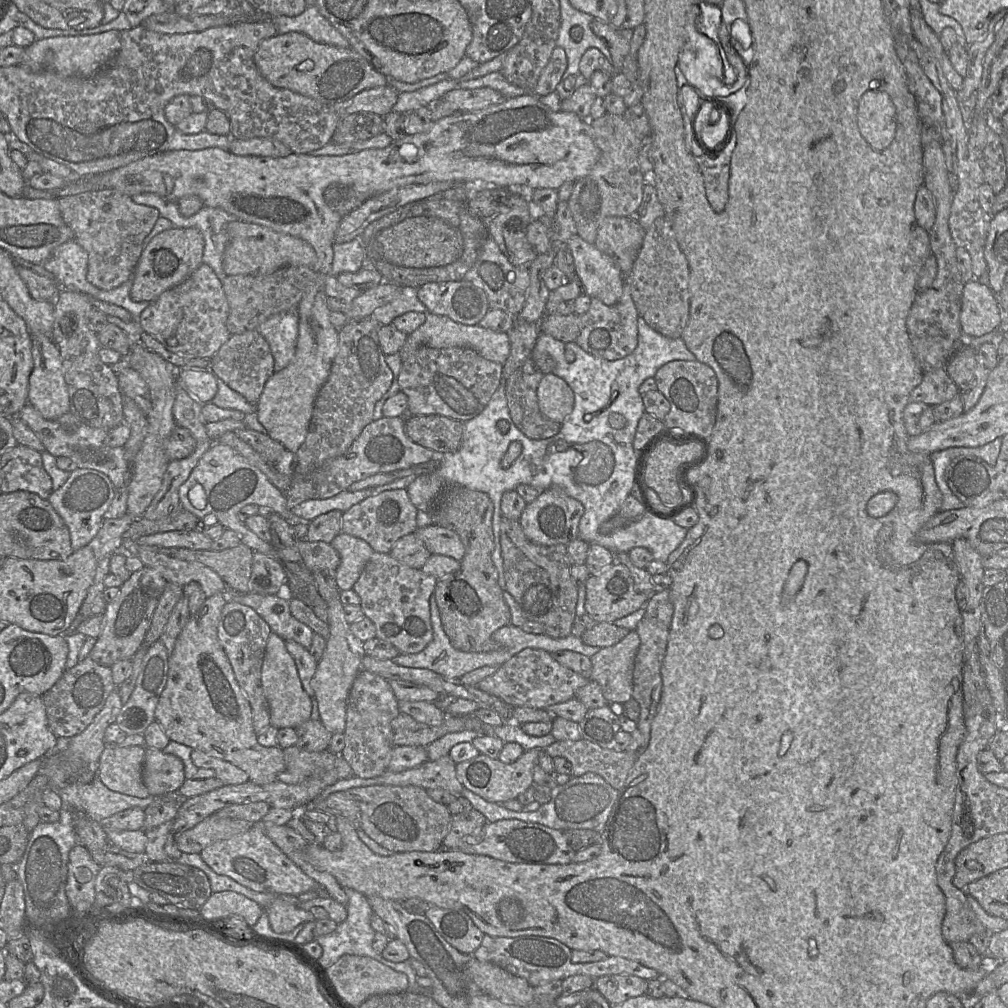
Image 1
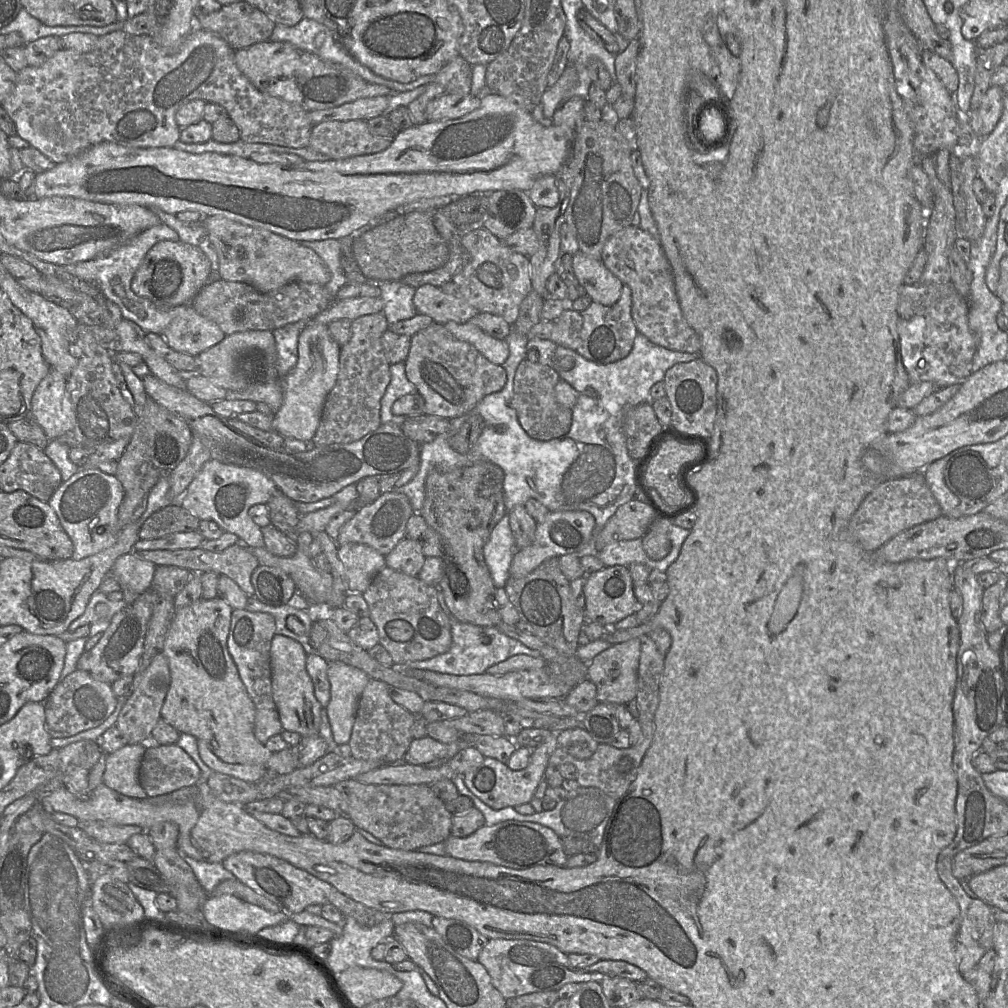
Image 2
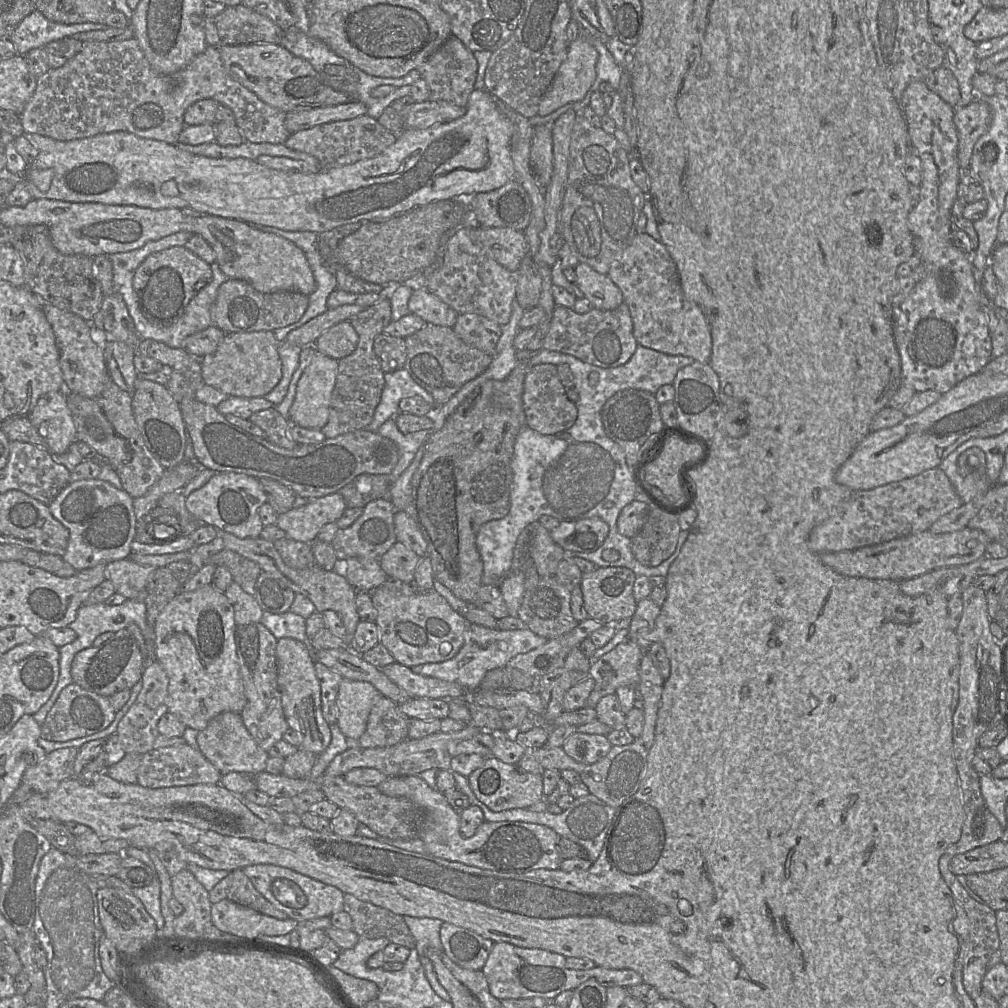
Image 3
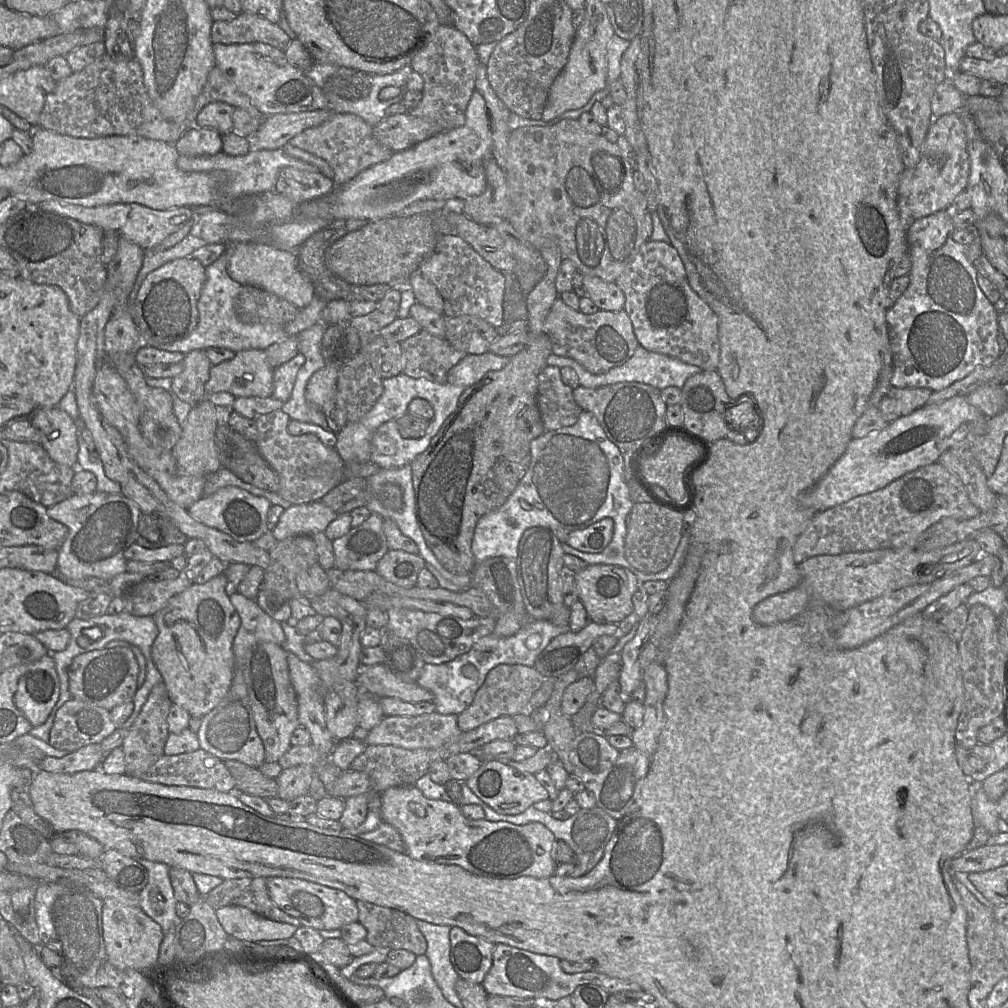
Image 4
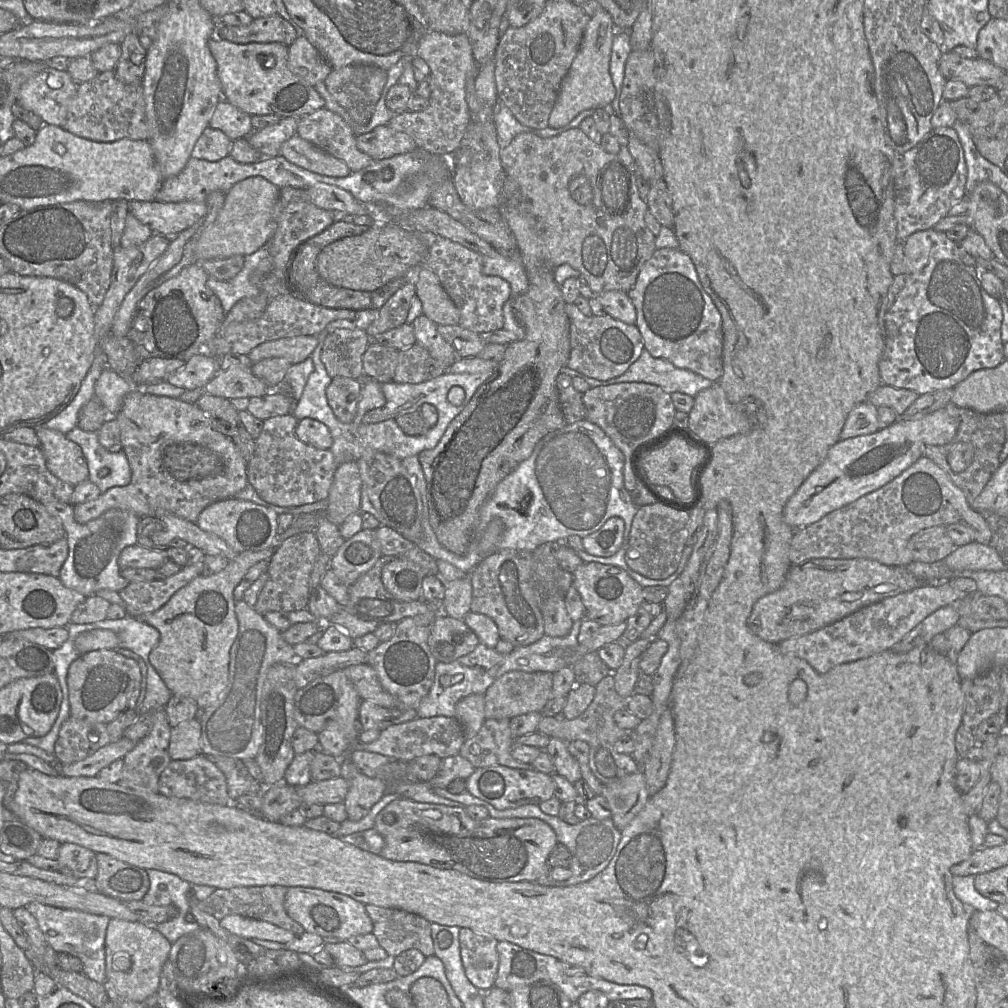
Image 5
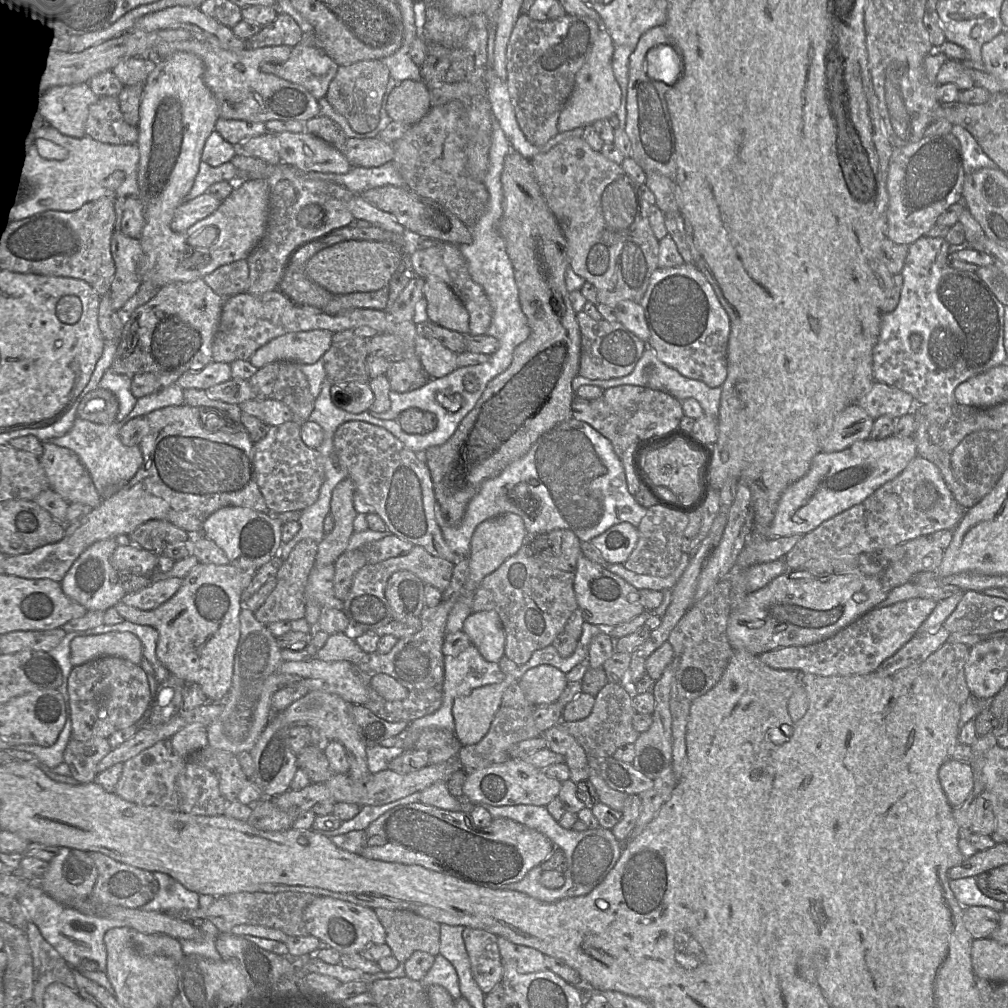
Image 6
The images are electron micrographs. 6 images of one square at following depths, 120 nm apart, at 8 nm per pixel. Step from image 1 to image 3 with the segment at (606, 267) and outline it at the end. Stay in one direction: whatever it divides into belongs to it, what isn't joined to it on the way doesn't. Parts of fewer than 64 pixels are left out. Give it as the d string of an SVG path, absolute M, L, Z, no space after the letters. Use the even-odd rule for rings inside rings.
M581 262L575 267L575 273L577 285L593 308L614 310L623 303L622 291L608 275Z

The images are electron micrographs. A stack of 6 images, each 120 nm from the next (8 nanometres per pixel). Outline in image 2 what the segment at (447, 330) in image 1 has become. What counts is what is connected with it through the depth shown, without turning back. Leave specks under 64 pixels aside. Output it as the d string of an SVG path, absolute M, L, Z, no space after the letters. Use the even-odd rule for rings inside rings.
M448 321L443 325L456 339L474 346L493 364L502 365L509 356L505 340L491 337L474 324Z

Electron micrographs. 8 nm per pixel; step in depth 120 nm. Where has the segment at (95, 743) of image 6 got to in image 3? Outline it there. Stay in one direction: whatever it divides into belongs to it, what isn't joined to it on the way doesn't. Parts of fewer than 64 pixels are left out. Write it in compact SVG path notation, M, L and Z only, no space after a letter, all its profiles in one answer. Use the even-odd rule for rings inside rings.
M72 682L60 693L42 724L41 737L50 741L65 742L100 732L115 718L110 697L88 691Z

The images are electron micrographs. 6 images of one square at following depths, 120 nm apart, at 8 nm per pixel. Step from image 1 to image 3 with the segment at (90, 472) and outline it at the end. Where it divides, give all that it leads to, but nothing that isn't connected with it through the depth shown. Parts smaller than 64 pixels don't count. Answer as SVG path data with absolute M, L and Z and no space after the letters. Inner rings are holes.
M85 479L70 482L49 504L51 514L69 530L69 540L62 559L76 571L100 563L128 558L135 539L137 518L133 498L109 482Z

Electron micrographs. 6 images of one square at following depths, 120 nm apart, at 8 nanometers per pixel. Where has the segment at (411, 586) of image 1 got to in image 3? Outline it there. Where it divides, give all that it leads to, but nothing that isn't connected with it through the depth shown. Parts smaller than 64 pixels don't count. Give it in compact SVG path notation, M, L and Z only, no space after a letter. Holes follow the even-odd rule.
M379 586L371 592L371 599L377 611L375 623L379 642L392 654L395 662L410 668L425 663L444 662L456 656L462 648L464 631L470 622L454 611L434 590L403 595Z

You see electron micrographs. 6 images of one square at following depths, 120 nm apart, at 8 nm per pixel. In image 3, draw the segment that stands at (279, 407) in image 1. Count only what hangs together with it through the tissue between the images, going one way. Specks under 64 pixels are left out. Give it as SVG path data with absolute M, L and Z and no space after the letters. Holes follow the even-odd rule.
M316 351L305 368L289 410L289 422L320 430L326 425L336 384L338 361Z

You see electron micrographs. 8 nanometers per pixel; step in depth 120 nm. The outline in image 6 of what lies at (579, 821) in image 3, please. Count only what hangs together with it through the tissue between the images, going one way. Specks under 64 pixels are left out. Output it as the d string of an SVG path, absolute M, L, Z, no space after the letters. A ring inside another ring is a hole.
M485 803L475 804L488 810L491 815L508 814L514 821L543 833L553 843L556 849L564 852L567 860L567 868L564 873L565 883L559 889L548 889L540 883L543 870L540 866L532 868L525 877L504 887L507 890L518 891L527 894L539 901L553 903L565 898L584 896L600 884L612 870L621 856L623 843L618 841L612 830L603 827L575 831L565 829L549 814L545 806L514 805L491 806Z

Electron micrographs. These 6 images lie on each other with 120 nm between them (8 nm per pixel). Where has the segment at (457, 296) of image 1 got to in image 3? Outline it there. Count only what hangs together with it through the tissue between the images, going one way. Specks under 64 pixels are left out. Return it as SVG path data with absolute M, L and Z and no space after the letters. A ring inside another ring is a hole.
M424 285L414 287L408 301L408 309L411 314L419 316L428 324L451 328L455 325L459 315Z

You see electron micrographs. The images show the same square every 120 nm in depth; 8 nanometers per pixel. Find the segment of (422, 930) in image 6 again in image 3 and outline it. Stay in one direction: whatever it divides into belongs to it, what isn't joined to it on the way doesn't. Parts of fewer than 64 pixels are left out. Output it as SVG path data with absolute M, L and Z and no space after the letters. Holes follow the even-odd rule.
M344 894L343 911L350 915L353 923L352 930L359 937L367 939L387 938L391 943L407 947L410 950L415 949L416 940L406 925L403 916L369 902L361 901L351 894Z

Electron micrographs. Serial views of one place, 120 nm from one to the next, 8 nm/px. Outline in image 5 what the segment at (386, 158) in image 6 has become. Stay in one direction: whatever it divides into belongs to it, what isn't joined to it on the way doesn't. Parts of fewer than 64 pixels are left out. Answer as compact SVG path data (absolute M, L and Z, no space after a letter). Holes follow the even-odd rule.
M381 125L372 131L357 136L357 148L375 161L404 154L416 149L416 143L407 134Z

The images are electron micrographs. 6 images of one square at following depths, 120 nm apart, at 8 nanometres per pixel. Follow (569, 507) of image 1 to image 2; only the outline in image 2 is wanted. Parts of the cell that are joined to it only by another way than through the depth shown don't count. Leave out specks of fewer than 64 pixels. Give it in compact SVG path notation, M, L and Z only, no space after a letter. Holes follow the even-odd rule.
M549 511L545 519L537 523L532 544L515 550L509 568L510 576L514 578L524 577L547 559L579 553L589 544L594 528L595 518L587 511Z

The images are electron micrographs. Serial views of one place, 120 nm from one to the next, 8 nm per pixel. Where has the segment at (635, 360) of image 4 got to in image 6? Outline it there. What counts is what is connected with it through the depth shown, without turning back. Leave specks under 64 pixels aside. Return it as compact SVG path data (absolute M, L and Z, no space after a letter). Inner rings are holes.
M648 346L644 350L641 358L638 360L633 371L629 375L620 378L603 379L603 380L588 379L577 375L571 382L571 387L574 393L576 393L578 388L583 385L598 386L602 390L621 385L644 386L667 392L672 396L676 397L680 401L683 401L687 398L694 398L700 403L705 414L712 417L717 417L718 420L722 388L710 387L700 380L691 379L682 375L674 368L667 366L665 363L659 360L655 351Z

